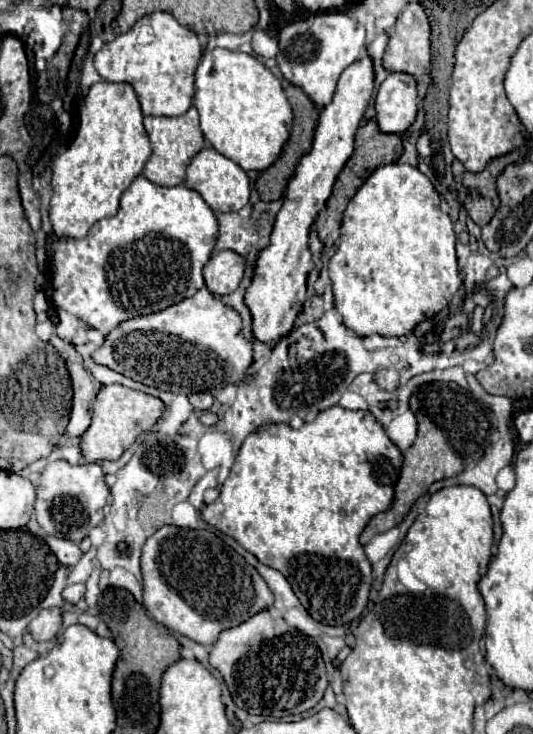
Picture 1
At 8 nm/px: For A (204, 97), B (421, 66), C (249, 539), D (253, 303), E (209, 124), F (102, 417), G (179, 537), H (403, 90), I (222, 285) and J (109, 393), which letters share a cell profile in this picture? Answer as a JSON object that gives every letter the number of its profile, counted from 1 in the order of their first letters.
{"A":1,"B":2,"C":3,"D":4,"E":1,"F":5,"G":6,"H":7,"I":8,"J":5}

